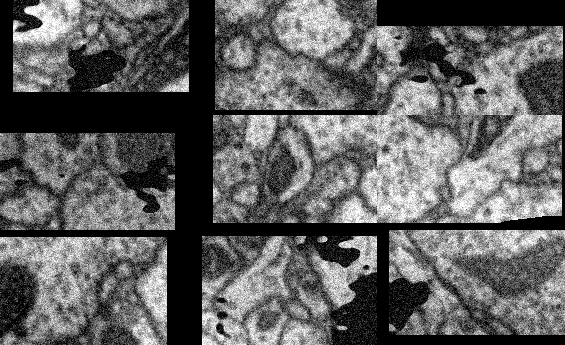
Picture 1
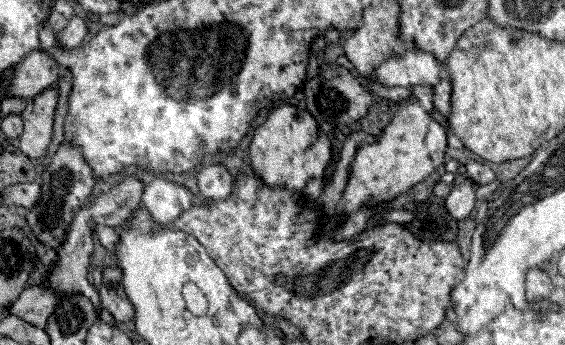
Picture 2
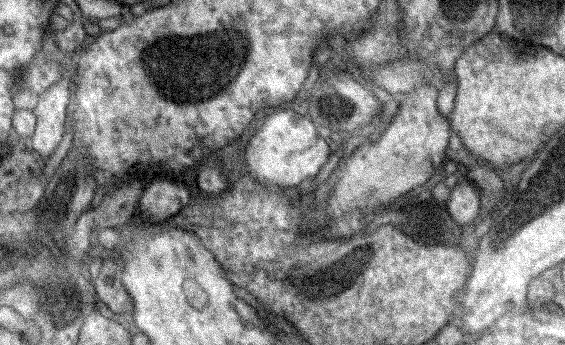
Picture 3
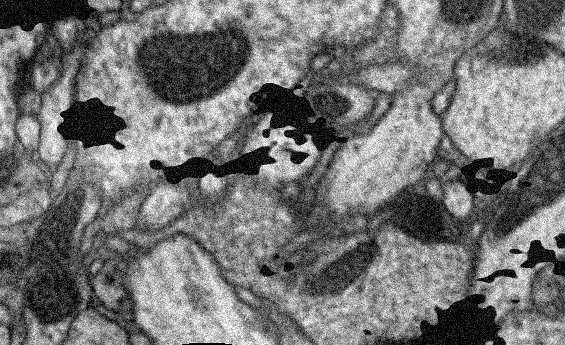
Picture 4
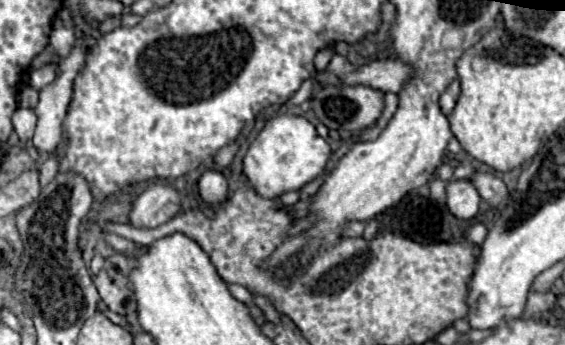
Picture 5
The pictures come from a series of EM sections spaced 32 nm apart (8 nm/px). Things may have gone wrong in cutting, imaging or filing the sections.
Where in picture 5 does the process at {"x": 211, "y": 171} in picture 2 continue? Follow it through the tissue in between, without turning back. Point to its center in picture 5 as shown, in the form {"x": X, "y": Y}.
{"x": 214, "y": 187}

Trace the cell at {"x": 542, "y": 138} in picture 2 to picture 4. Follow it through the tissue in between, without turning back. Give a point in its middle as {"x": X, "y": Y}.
{"x": 499, "y": 116}

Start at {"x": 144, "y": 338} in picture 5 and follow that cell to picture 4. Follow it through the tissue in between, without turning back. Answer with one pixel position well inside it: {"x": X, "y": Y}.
{"x": 143, "y": 344}

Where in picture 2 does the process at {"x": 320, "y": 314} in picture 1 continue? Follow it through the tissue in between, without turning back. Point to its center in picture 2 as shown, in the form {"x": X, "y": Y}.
{"x": 112, "y": 295}

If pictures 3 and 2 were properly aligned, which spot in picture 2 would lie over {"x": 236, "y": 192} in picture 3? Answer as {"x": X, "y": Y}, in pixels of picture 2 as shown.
{"x": 239, "y": 200}

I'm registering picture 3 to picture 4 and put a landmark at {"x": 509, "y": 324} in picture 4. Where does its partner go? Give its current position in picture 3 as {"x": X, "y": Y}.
{"x": 502, "y": 329}

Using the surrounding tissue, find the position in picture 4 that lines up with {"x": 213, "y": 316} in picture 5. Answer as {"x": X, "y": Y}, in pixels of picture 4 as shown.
{"x": 218, "y": 319}

